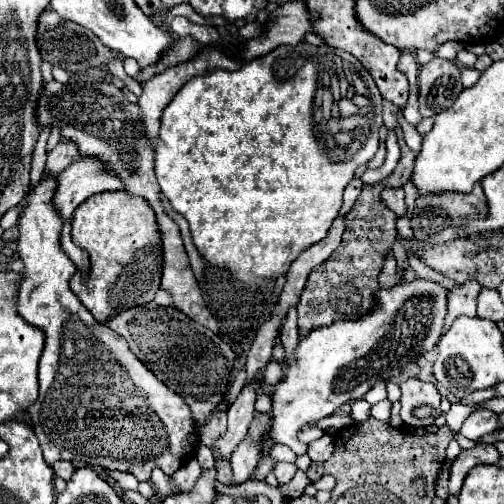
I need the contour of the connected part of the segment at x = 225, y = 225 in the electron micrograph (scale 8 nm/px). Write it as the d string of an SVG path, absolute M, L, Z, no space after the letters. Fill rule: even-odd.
M300 43L296 47L278 47L270 51L264 57L256 57L248 63L244 63L236 71L215 69L208 75L198 75L190 79L178 95L172 99L172 103L162 113L162 127L160 137L156 143L156 157L154 157L154 171L158 177L158 185L164 193L164 197L170 201L172 209L184 215L184 219L190 223L192 241L198 249L198 253L214 267L228 269L234 273L238 281L242 281L248 287L262 287L270 281L274 281L278 275L288 273L288 267L292 265L292 259L304 251L304 247L310 247L312 243L318 243L328 235L328 227L332 225L332 219L336 219L340 207L342 207L342 193L344 187L352 181L354 171L360 165L366 165L374 153L378 151L378 129L382 125L382 97L380 91L372 79L372 75L366 71L366 67L354 59L346 51L338 51L330 45L314 47L310 43Z

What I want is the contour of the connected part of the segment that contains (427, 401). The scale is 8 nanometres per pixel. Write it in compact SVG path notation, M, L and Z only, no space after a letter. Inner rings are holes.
M408 379L400 383L402 409L400 417L410 427L426 429L434 425L440 415L440 393L432 383Z

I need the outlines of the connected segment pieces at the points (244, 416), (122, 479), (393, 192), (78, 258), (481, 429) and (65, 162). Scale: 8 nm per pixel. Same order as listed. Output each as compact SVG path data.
M254 381L252 385L244 387L238 395L238 399L234 401L234 405L228 409L228 429L224 435L220 435L214 441L214 447L218 451L218 455L224 461L230 461L234 447L238 447L238 443L246 437L248 427L254 419L254 401L256 401L256 393L258 393L258 381Z
M108 471L108 475L116 481L116 485L120 489L138 489L138 481L134 477L130 477L130 473L118 473L118 471Z
M384 189L380 193L384 205L394 211L396 215L404 215L406 213L406 203L404 203L404 191L402 189Z
M70 221L64 223L60 243L62 243L62 249L66 251L66 255L72 259L72 263L76 263L78 269L88 269L88 255L86 255L80 247L76 247L76 245L72 243L72 239L70 239Z
M476 409L462 425L460 433L466 437L466 439L472 439L472 441L478 441L480 437L488 435L488 433L496 433L500 429L498 425L498 413L490 411L490 409Z
M62 141L62 143L58 143L48 153L48 161L46 161L46 167L44 167L44 175L56 177L60 171L64 171L76 159L78 159L76 145L74 143L68 143L68 141Z

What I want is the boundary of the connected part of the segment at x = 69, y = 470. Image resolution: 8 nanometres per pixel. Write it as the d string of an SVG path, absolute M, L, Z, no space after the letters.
M58 461L58 463L52 465L52 469L54 469L54 473L56 473L58 477L62 477L64 481L68 481L68 479L74 475L74 465L72 465L70 461Z

